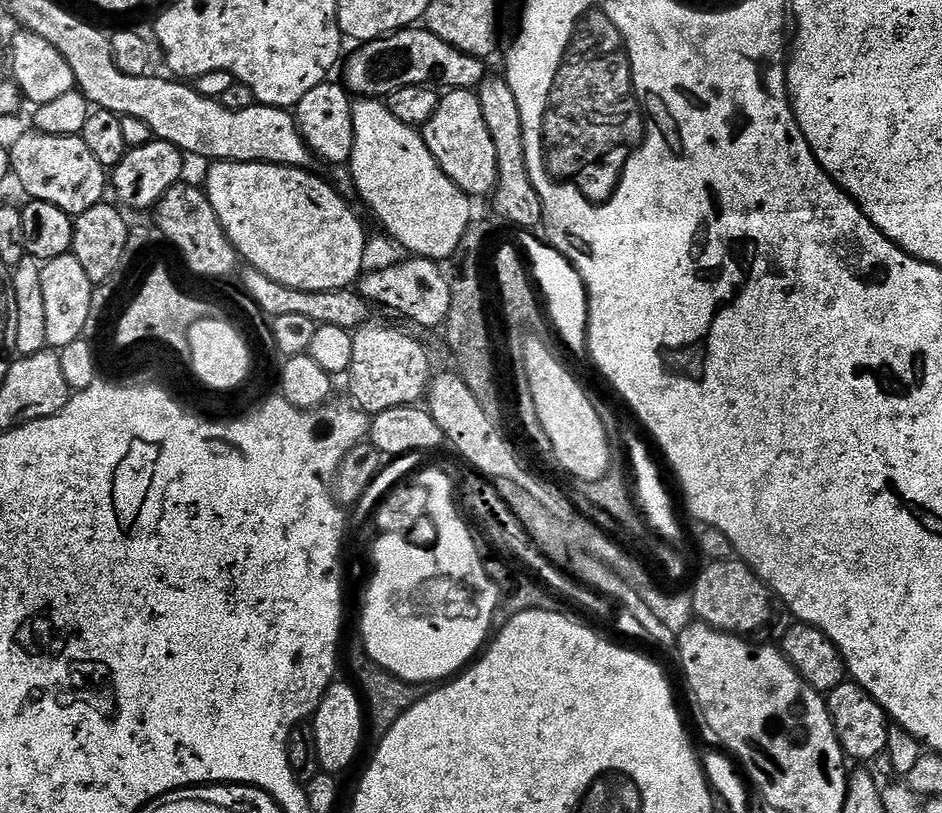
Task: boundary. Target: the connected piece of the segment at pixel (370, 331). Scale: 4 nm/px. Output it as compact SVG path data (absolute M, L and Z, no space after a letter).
M369 322L352 332L354 358L346 373L348 388L352 391L355 407L365 414L375 414L390 410L394 406L407 404L419 405L425 399L429 381L434 375L434 368L428 365L428 352L408 332L395 328L392 324L375 324Z

